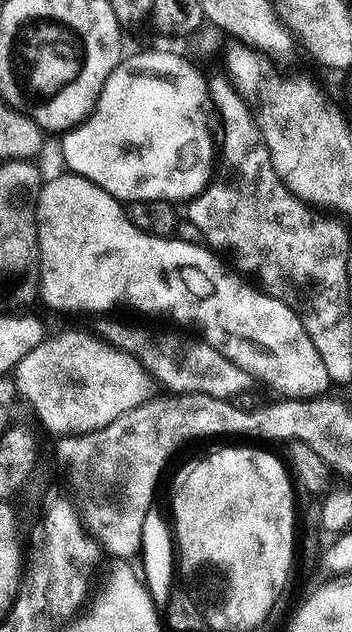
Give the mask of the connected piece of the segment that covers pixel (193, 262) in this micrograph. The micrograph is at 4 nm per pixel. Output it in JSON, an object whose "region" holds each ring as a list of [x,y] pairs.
{"region":[[[62,172],[62,177],[53,177],[44,182],[41,187],[41,194],[37,200],[37,238],[39,239],[39,255],[41,256],[41,292],[40,300],[46,301],[53,309],[59,309],[63,313],[93,313],[92,315],[105,315],[116,305],[130,305],[133,309],[138,309],[141,313],[158,313],[161,317],[170,317],[173,321],[178,321],[181,325],[190,325],[193,329],[198,329],[200,340],[205,341],[216,351],[235,363],[236,367],[241,367],[243,371],[250,374],[254,382],[262,381],[285,399],[304,399],[307,397],[320,397],[328,394],[331,389],[331,382],[327,375],[327,367],[323,367],[323,359],[319,359],[319,351],[315,351],[315,343],[311,343],[311,335],[299,323],[299,315],[291,311],[279,299],[268,297],[260,288],[254,287],[242,274],[228,264],[221,265],[222,258],[214,250],[204,244],[192,245],[189,241],[172,239],[170,237],[156,237],[131,223],[126,206],[117,201],[107,191],[87,179],[83,179],[74,173]]]}

